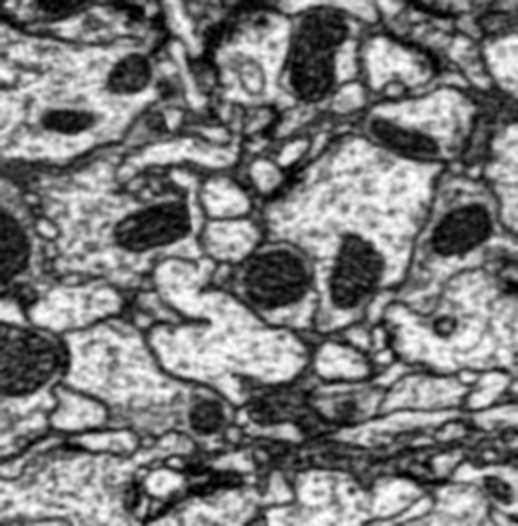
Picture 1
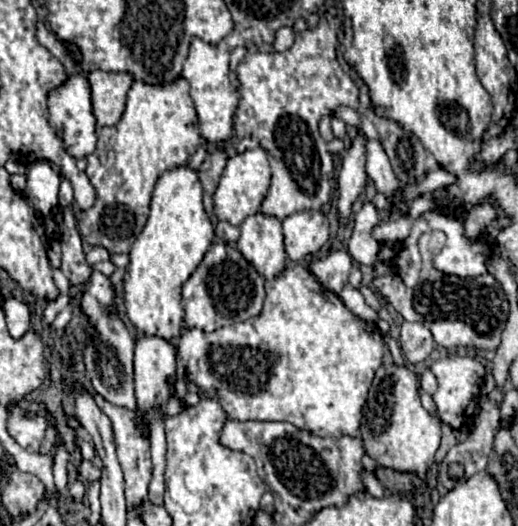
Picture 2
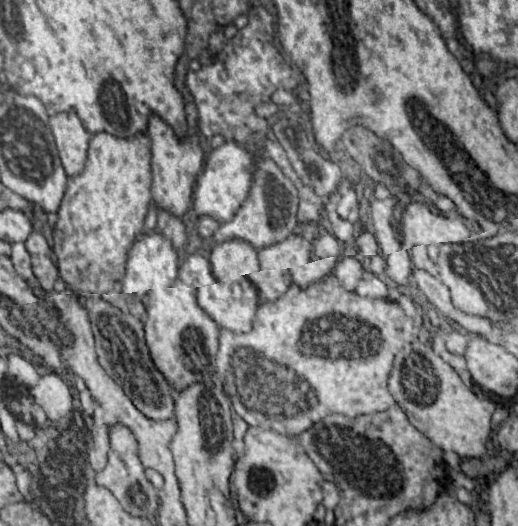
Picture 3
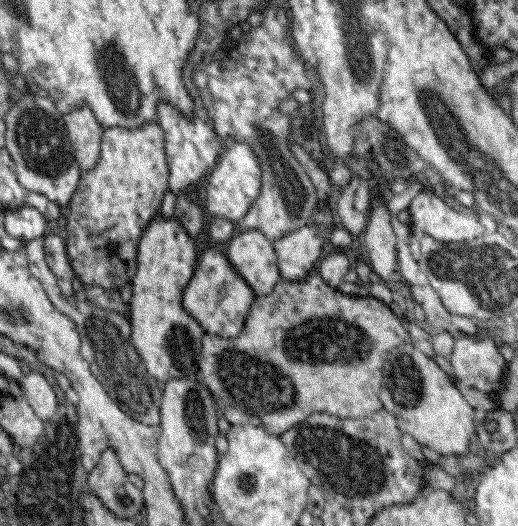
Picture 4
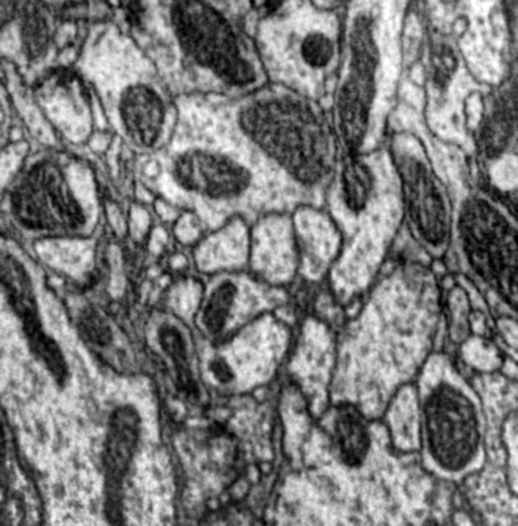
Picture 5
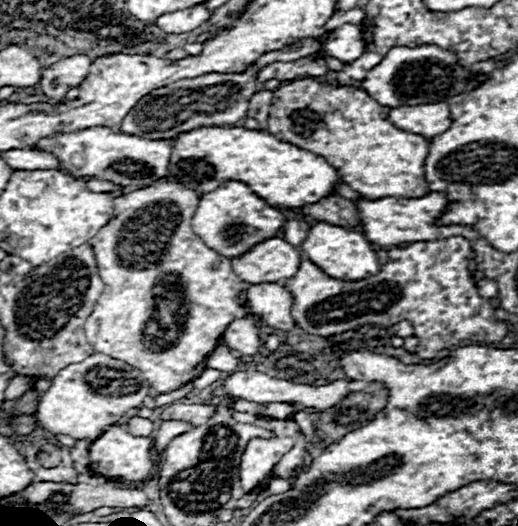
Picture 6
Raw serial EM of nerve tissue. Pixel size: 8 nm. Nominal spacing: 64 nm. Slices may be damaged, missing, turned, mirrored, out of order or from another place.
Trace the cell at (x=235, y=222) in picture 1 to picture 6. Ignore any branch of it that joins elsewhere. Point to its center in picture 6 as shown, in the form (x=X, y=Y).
(x=273, y=260)

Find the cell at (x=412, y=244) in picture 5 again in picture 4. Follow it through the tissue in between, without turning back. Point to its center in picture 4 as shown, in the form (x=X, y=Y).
(x=110, y=300)

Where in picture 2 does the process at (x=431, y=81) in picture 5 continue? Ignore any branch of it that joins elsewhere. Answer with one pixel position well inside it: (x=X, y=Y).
(x=90, y=472)

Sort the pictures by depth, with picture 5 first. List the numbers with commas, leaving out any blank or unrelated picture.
5, 3, 4, 6, 2, 1

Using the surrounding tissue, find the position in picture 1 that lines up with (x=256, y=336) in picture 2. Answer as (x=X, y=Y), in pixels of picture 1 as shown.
(x=327, y=258)

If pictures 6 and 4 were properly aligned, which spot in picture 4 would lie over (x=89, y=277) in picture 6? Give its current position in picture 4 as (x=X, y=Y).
(x=309, y=426)

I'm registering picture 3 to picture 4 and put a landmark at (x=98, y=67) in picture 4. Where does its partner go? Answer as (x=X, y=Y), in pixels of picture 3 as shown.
(x=84, y=70)

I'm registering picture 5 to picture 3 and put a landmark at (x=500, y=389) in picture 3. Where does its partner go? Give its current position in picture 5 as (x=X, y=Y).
(x=64, y=90)

